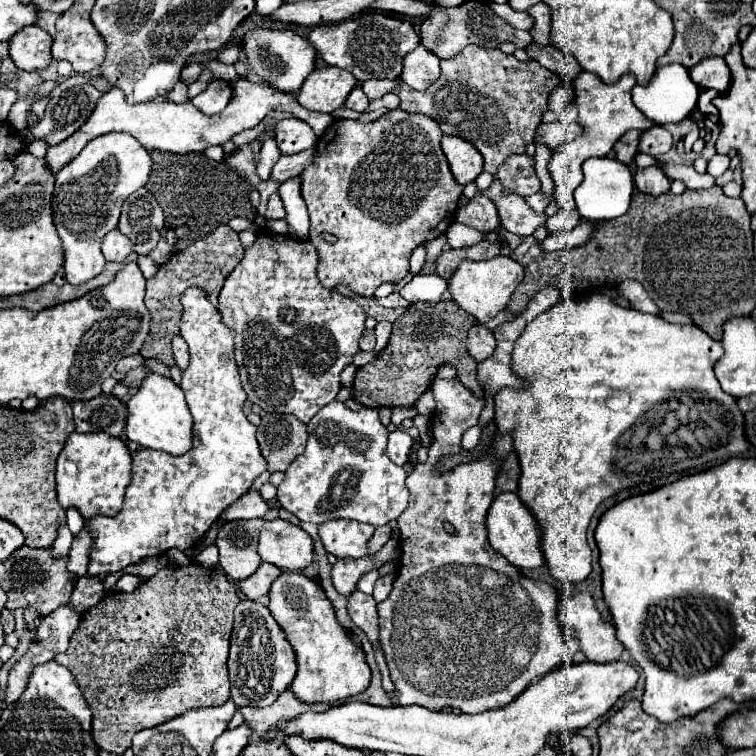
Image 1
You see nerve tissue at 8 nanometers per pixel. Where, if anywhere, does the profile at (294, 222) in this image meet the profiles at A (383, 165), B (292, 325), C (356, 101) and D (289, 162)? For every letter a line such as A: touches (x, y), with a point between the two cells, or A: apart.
A: touches (305, 205)
B: touches (297, 238)
C: apart
D: touches (289, 178)

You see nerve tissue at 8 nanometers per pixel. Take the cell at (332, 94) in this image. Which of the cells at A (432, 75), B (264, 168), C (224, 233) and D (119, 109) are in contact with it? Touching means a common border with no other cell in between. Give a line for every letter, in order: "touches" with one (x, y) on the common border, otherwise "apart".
A: apart
B: apart
C: apart
D: touches (298, 101)

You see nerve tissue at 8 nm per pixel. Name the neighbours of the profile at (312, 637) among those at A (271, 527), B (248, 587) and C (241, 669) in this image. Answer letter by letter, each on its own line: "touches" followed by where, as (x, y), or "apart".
A: touches (292, 570)
B: touches (273, 582)
C: touches (287, 641)

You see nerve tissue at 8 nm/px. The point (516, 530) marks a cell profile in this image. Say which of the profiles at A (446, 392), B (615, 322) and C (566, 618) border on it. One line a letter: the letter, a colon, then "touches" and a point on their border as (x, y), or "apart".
A: touches (489, 540)
B: touches (537, 523)
C: apart

